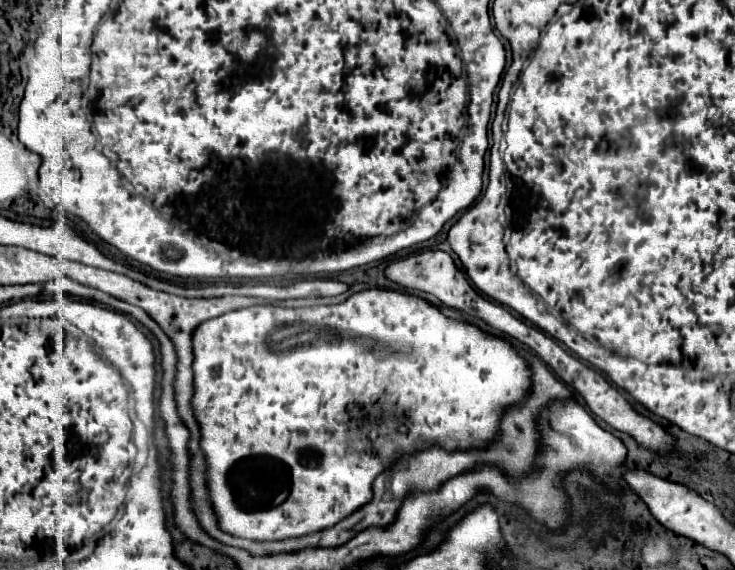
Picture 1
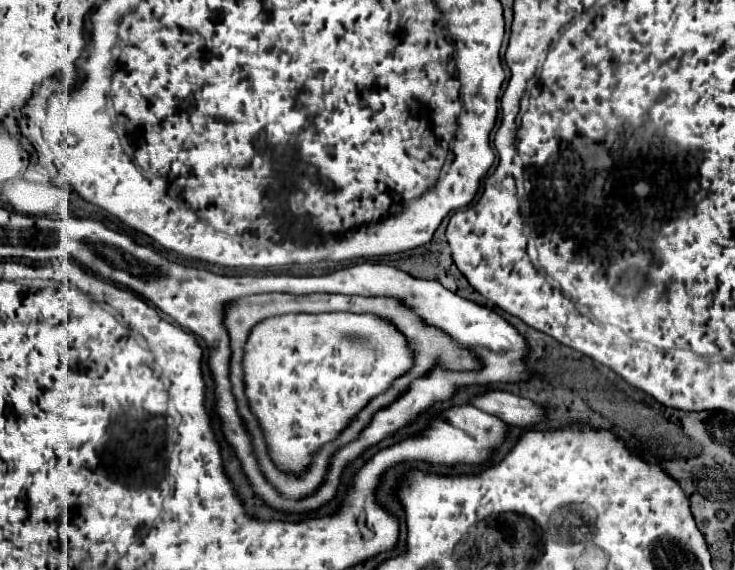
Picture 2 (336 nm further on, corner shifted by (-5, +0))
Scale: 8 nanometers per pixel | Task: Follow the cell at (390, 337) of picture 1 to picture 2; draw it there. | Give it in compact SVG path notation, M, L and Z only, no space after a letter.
M329 312L329 314L281 314L281 316L271 316L271 318L265 318L263 322L259 322L249 332L249 338L247 338L245 346L243 346L243 382L247 386L249 406L251 406L253 414L257 416L257 420L259 420L259 424L263 428L265 446L267 446L267 452L269 452L273 464L283 474L303 476L309 470L309 466L313 464L313 458L317 456L321 446L325 442L335 440L339 436L339 432L343 428L347 428L347 424L357 416L357 412L361 412L375 396L379 396L385 390L389 390L393 380L401 378L405 374L405 370L409 370L411 366L413 366L413 350L411 350L407 338L403 338L403 334L399 334L399 330L395 330L395 326L389 326L389 322L383 322L383 318L375 318L373 314L343 314L343 312Z

